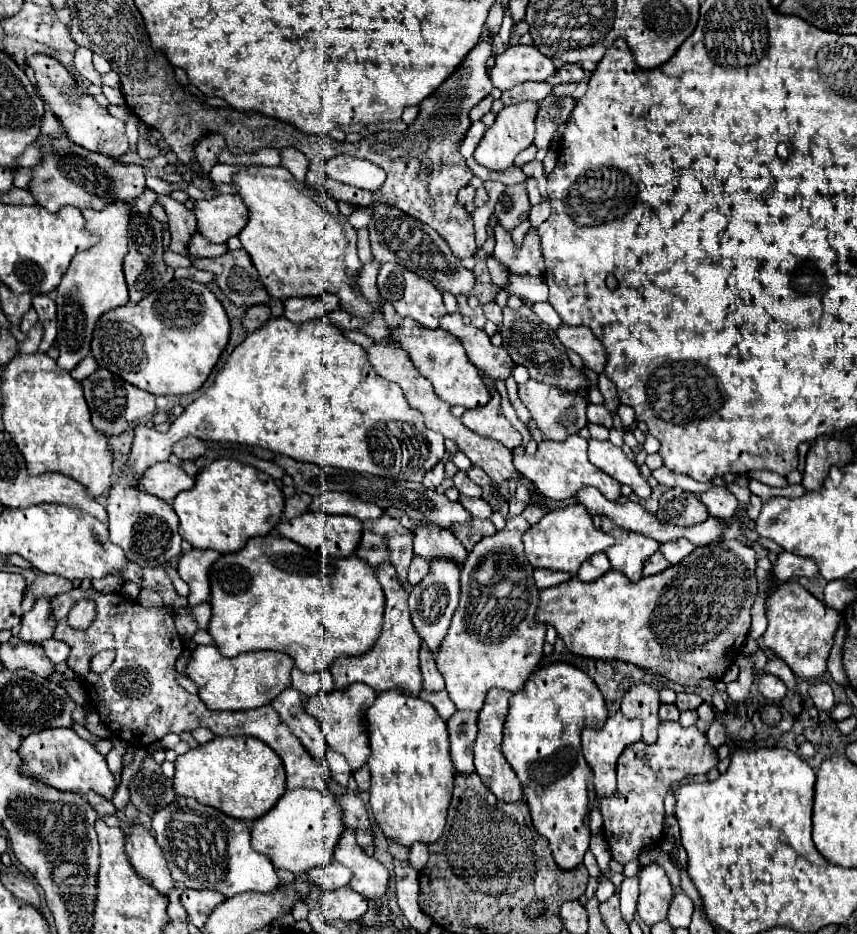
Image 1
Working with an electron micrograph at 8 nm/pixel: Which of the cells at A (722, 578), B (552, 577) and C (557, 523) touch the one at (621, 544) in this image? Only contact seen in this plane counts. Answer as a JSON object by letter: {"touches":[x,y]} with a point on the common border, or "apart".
{"A":{"touches":[626,575]},"B":"apart","C":{"touches":[609,535]}}

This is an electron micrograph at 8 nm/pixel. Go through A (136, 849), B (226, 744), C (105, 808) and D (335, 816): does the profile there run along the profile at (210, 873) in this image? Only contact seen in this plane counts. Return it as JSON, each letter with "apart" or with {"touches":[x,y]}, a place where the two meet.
{"A":{"touches":[164,857]},"B":{"touches":[215,807]},"C":"apart","D":{"touches":[260,851]}}

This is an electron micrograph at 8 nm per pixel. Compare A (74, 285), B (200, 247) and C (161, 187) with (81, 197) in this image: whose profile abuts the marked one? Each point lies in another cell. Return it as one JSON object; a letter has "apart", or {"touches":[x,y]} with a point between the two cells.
{"A":{"touches":[106,205]},"B":"apart","C":{"touches":[144,180]}}

